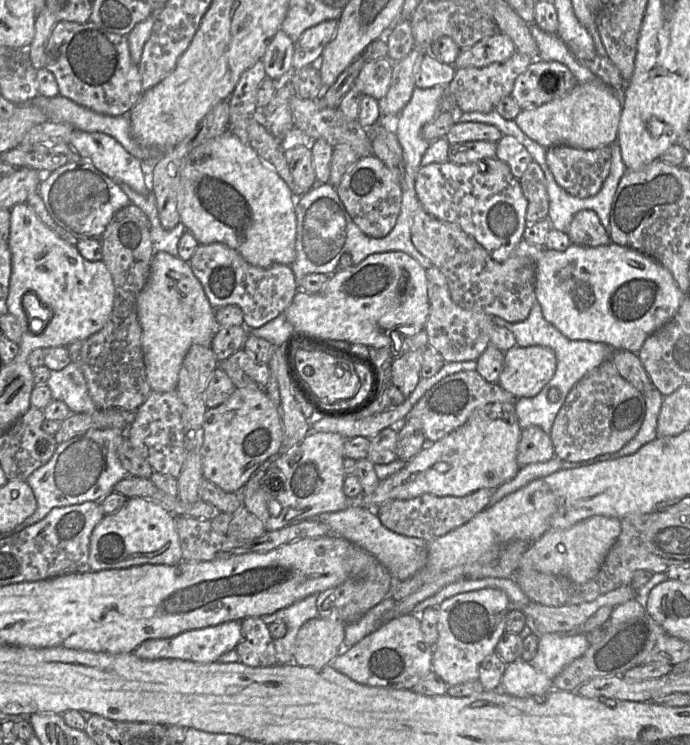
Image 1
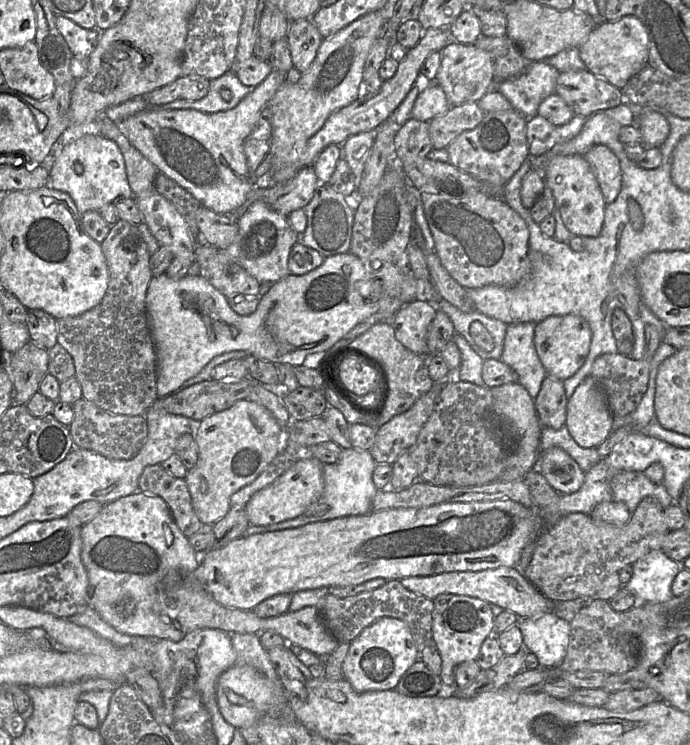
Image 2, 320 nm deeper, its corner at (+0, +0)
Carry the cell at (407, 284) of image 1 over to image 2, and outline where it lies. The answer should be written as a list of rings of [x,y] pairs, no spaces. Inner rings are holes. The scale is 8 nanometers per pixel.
[[[347,252],[325,257],[323,263],[316,269],[300,276],[288,274],[284,278],[275,282],[270,289],[259,299],[259,304],[255,312],[247,316],[238,315],[229,306],[228,298],[213,287],[205,278],[198,274],[187,274],[180,279],[172,279],[165,273],[159,276],[152,276],[147,293],[146,293],[146,312],[148,318],[148,326],[151,331],[151,336],[155,343],[157,353],[157,396],[164,398],[171,395],[180,389],[183,384],[196,376],[213,358],[231,351],[245,351],[248,355],[271,361],[275,364],[290,364],[292,366],[302,366],[305,358],[308,355],[317,352],[326,352],[331,347],[342,339],[353,327],[358,323],[365,321],[368,317],[376,313],[383,305],[385,300],[396,295],[396,289],[402,282],[404,275],[404,262],[402,264],[382,263],[380,268],[373,268],[371,262],[366,259],[361,259],[358,256]]]

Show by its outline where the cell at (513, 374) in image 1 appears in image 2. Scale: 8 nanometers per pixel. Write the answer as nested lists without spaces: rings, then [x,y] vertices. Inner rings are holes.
[[[550,316],[536,324],[533,342],[547,375],[563,381],[574,375],[584,363],[590,348],[591,330],[588,322],[581,316]]]

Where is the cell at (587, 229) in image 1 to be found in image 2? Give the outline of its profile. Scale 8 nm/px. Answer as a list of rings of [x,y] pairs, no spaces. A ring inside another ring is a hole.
[[[556,155],[544,168],[546,185],[550,188],[562,221],[572,236],[598,237],[602,231],[606,203],[595,174],[583,155]]]

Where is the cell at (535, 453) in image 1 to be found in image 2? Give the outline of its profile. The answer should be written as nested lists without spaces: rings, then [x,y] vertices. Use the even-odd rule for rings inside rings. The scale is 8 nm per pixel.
[[[547,375],[534,399],[541,426],[552,429],[560,429],[565,426],[567,402],[563,381]]]

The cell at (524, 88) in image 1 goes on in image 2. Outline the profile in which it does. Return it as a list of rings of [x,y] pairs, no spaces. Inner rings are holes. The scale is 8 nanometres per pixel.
[[[586,69],[559,72],[555,94],[565,101],[575,115],[584,118],[625,101],[622,89]]]

